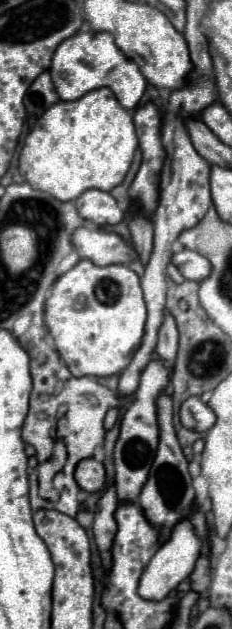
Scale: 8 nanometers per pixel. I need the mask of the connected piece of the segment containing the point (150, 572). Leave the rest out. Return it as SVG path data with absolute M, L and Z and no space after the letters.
M182 520L180 524L174 526L172 530L172 536L170 540L166 540L160 550L152 556L152 560L146 564L142 576L140 576L140 584L138 584L138 594L144 598L144 600L152 600L152 602L160 602L164 600L172 590L176 590L176 586L186 580L194 568L194 562L200 554L200 546L202 546L202 540L194 534L190 522Z

